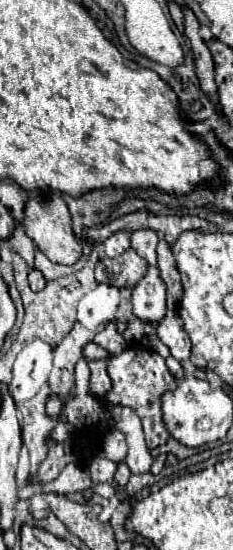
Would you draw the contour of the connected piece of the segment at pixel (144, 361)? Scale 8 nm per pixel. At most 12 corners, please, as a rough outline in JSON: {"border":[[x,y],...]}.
{"border":[[156,351],[110,357],[104,399],[142,421],[150,449],[170,439],[160,397],[176,387]]}

